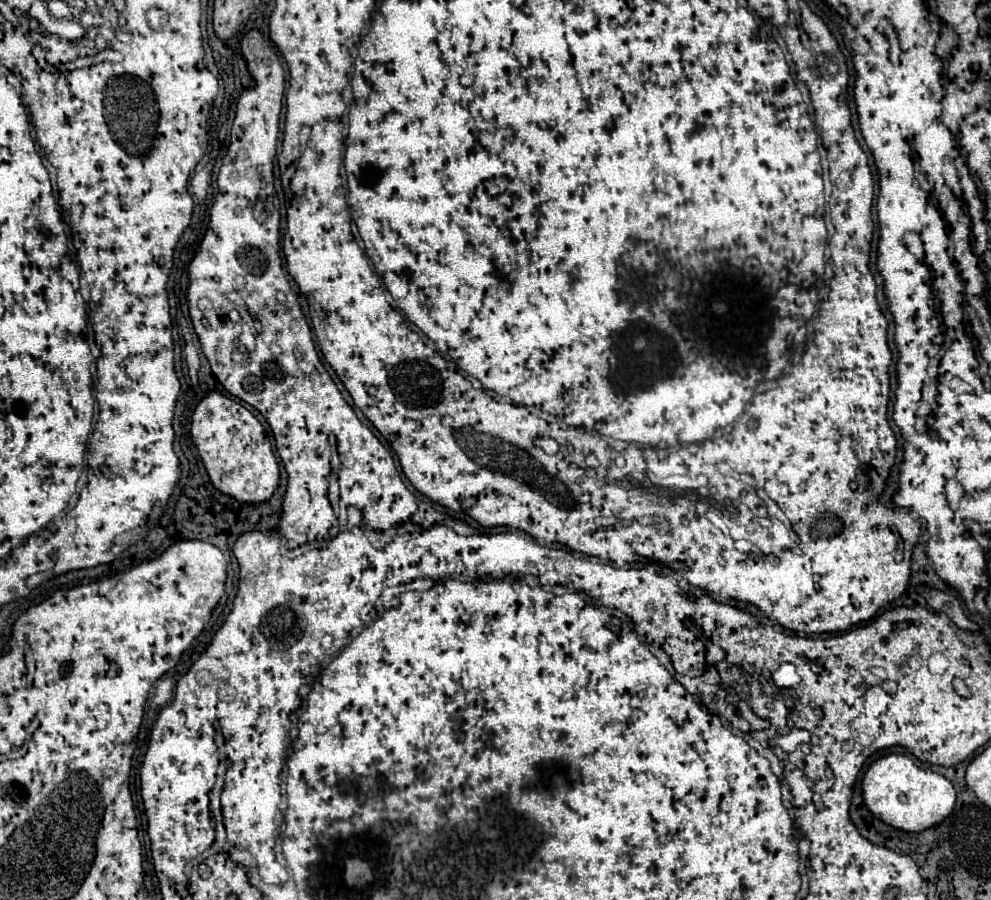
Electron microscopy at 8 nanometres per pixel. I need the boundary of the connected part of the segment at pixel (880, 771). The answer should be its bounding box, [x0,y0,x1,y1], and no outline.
[863,753,957,833]

